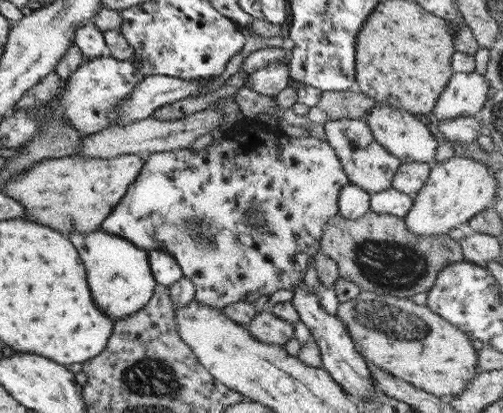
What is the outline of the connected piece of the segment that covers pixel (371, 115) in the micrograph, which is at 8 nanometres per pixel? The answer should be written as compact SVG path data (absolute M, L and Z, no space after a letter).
M375 103L373 109L364 117L362 121L369 126L374 140L382 145L390 155L397 157L401 162L432 163L438 141L430 134L430 131L415 119L415 115L395 108L394 106L384 107Z

